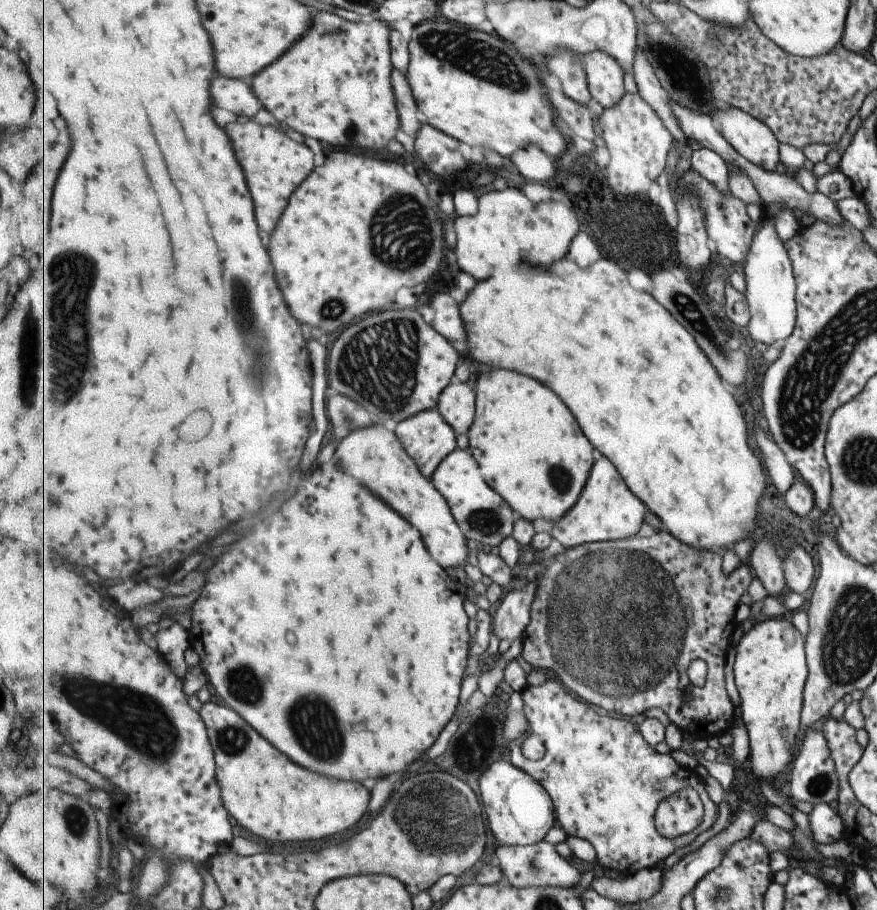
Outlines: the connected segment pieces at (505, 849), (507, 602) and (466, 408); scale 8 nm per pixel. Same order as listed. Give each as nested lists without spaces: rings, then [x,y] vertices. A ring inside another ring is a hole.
[[[549,842],[531,845],[499,845],[496,848],[496,856],[505,881],[516,888],[541,888],[541,886],[573,888],[581,882],[581,872],[575,870],[575,866],[561,854],[557,854],[555,846]]]
[[[533,578],[504,597],[504,600],[492,611],[491,622],[493,636],[499,640],[522,638],[531,622],[531,604],[537,598],[539,580]]]
[[[453,380],[452,385],[441,394],[437,409],[448,420],[457,435],[468,434],[476,421],[475,390],[469,384]]]

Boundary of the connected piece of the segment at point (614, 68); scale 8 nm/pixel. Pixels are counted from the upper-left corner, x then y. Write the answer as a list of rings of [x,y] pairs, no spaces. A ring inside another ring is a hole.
[[[596,50],[584,56],[588,84],[592,96],[604,109],[619,104],[621,98],[627,94],[625,91],[625,73],[621,64],[607,54]]]

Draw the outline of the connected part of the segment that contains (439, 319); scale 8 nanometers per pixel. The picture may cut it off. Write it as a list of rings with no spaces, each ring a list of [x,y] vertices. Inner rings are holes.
[[[443,292],[443,294],[435,294],[433,296],[433,304],[431,306],[435,308],[433,326],[437,328],[437,331],[449,340],[465,341],[468,344],[467,326],[463,324],[457,300],[452,298],[450,294]]]

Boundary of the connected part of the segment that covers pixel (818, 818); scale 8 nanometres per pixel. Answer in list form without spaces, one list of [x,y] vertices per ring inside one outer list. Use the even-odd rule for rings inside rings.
[[[827,803],[813,804],[808,814],[809,830],[812,838],[817,843],[833,844],[840,838],[843,839],[843,826],[837,818],[835,810]]]

